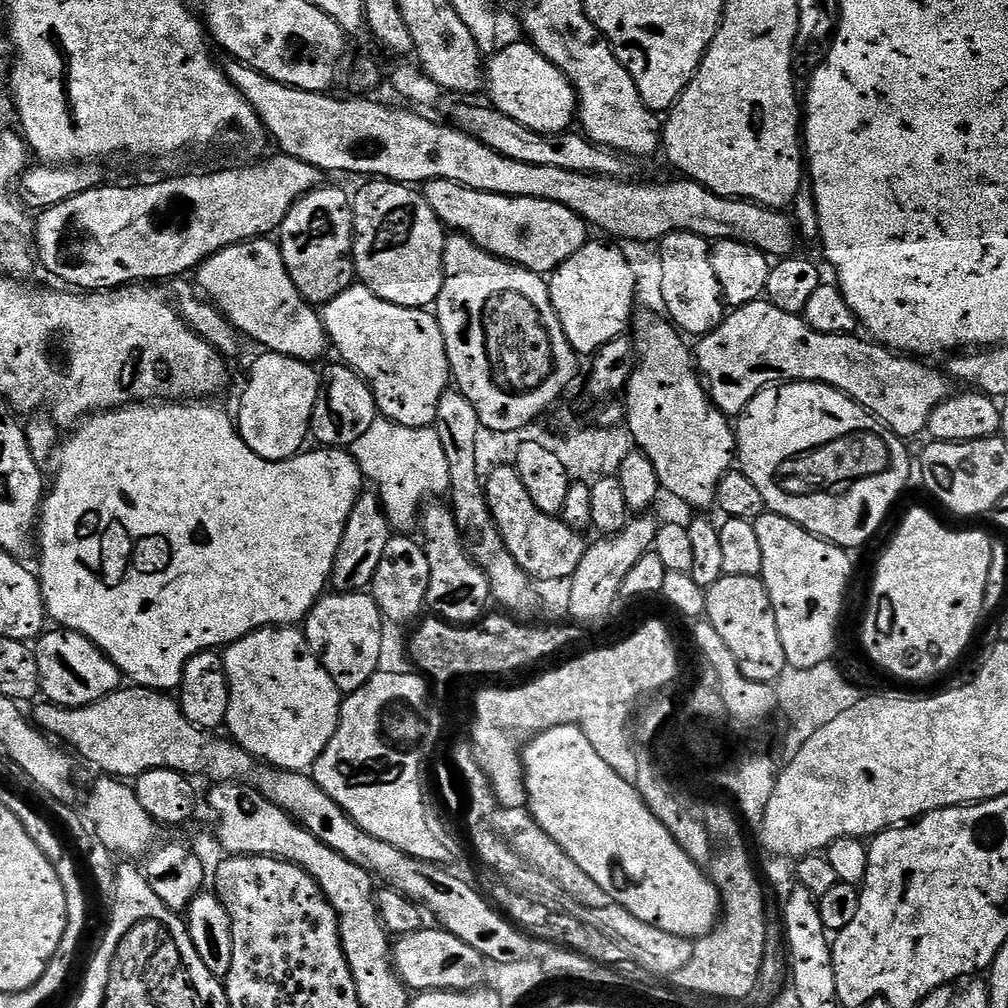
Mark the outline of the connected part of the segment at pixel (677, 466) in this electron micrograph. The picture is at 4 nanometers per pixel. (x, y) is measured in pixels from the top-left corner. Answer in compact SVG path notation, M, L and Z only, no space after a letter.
M644 312L641 316L639 313L634 320L636 368L632 371L626 389L626 397L628 396L626 428L631 435L631 443L639 451L644 452L646 458L650 458L660 479L660 487L667 495L669 492L670 495L677 496L682 503L689 504L692 508L711 509L716 502L718 482L722 482L724 475L733 471L734 461L738 456L734 424L708 395L690 344L688 348L689 341L675 324L669 322L663 315L660 316Z

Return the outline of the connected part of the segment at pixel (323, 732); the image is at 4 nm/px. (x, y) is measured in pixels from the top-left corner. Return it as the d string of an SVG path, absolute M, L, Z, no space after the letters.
M296 626L259 628L227 645L222 659L228 679L227 735L265 765L282 768L285 772L307 773L338 730L342 693L310 650L303 631Z

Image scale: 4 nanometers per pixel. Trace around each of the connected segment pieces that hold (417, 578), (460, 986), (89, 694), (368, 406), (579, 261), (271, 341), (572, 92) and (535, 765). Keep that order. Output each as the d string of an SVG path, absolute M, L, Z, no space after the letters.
M393 534L390 542L386 542L386 551L378 562L378 570L374 570L370 594L376 599L380 613L389 625L411 625L421 615L419 612L423 613L426 608L430 590L430 558L426 558L423 543L414 537L412 534Z
M425 926L395 941L392 962L400 981L413 993L470 992L481 987L486 959L474 947L440 926Z
M59 626L51 630L45 631L34 644L40 690L47 703L61 704L64 708L81 708L106 698L121 687L122 677L118 666L114 666L114 662L110 662L108 655L94 646L90 638Z
M343 362L335 363L320 372L320 393L314 406L310 436L313 441L317 440L315 442L317 445L348 450L354 442L358 442L358 438L362 438L362 434L366 434L366 430L370 430L370 426L378 419L378 409L372 387L365 382L364 377Z
M589 242L582 245L547 277L550 302L558 314L558 322L562 322L562 330L566 330L570 346L584 358L591 357L599 348L606 346L606 342L625 335L634 320L632 307L636 304L636 272L632 269L631 262L615 248L617 245L612 244Z
M257 238L218 250L195 269L194 280L241 337L257 340L261 349L309 362L329 351L321 313L298 294L275 239Z
M531 43L508 44L493 52L486 64L486 93L491 107L497 108L506 118L522 122L535 132L567 132L578 116L576 88Z
M554 726L545 732L539 732L522 753L522 767L524 769L524 790L526 793L526 808L532 817L598 882L609 896L611 903L620 904L635 918L666 934L680 936L688 941L695 941L701 936L708 936L722 915L720 891L712 883L711 876L701 865L678 846L678 842L662 826L658 818L646 806L640 797L640 790L635 783L622 774L610 770L606 761L598 755L598 750L590 746L590 738L578 726Z

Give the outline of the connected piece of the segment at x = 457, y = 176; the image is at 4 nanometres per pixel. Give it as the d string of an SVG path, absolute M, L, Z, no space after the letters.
M231 58L225 59L222 67L225 74L228 75L228 80L238 91L240 96L246 98L246 102L258 114L261 125L269 132L270 135L276 139L276 144L281 153L285 156L293 156L302 162L306 162L310 166L320 168L326 174L332 172L357 172L358 175L364 176L360 178L379 178L381 180L393 180L395 184L407 184L409 186L423 186L430 180L449 180L455 184L461 184L467 188L474 190L482 190L483 192L493 192L494 194L502 194L503 196L521 196L522 198L538 198L539 200L549 200L555 204L566 206L574 214L578 214L584 219L584 223L591 226L593 229L601 228L604 232L609 232L617 241L620 240L652 240L652 242L660 241L666 234L671 232L689 232L690 234L698 234L703 240L715 242L718 240L733 240L734 242L746 242L750 246L754 246L758 250L762 250L769 258L787 258L797 251L796 240L798 241L797 226L794 223L791 215L785 214L783 211L774 208L763 208L760 204L754 204L750 200L737 200L735 196L719 196L714 194L710 189L703 188L701 184L695 184L693 180L687 178L675 178L669 184L632 184L636 182L629 182L624 178L613 178L610 176L591 176L590 174L582 174L581 172L571 172L570 170L562 170L558 166L534 166L526 162L514 162L510 158L506 158L502 154L498 154L494 150L490 150L490 146L486 146L482 142L478 142L474 137L469 136L467 132L460 131L455 126L447 128L444 124L435 124L432 120L427 120L427 115L421 114L416 110L409 110L404 108L391 108L388 104L379 104L376 100L335 100L332 94L325 94L323 92L307 92L301 88L292 88L288 84L280 84L276 80L271 80L266 74L262 74L258 70L254 70L249 64L244 64L241 60L233 60Z

